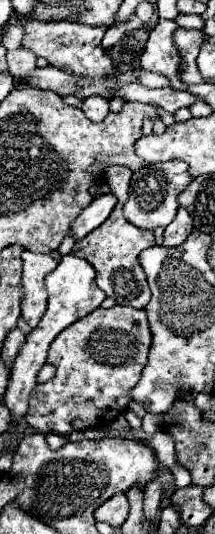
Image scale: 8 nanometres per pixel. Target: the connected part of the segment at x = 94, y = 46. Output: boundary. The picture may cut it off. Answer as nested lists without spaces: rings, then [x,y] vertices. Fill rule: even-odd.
[[[17,17],[19,25],[23,27],[25,35],[21,39],[21,47],[33,51],[37,57],[45,57],[49,65],[53,67],[71,67],[75,75],[81,77],[109,77],[115,75],[113,61],[109,53],[101,47],[101,39],[105,35],[105,29],[101,27],[91,27],[91,25],[81,25],[81,23],[67,23],[67,21],[57,21],[57,23],[25,23],[23,17]]]

